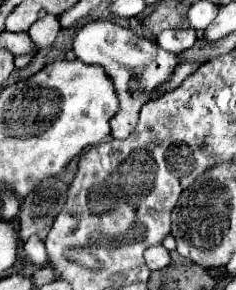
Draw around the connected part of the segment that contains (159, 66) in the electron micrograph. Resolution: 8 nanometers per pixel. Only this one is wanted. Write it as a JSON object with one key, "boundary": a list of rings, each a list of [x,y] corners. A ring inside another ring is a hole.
{"boundary":[[[112,21],[86,23],[82,29],[76,31],[72,51],[74,51],[76,59],[80,59],[82,63],[102,65],[106,69],[108,77],[116,85],[120,109],[112,117],[112,137],[114,139],[126,139],[132,133],[132,129],[136,127],[136,121],[138,121],[138,113],[140,113],[142,105],[148,101],[148,93],[156,85],[164,83],[170,77],[170,73],[174,71],[174,67],[178,65],[178,59],[174,53],[164,51],[156,43],[152,43],[152,41],[136,35],[134,31],[124,29]]]}

